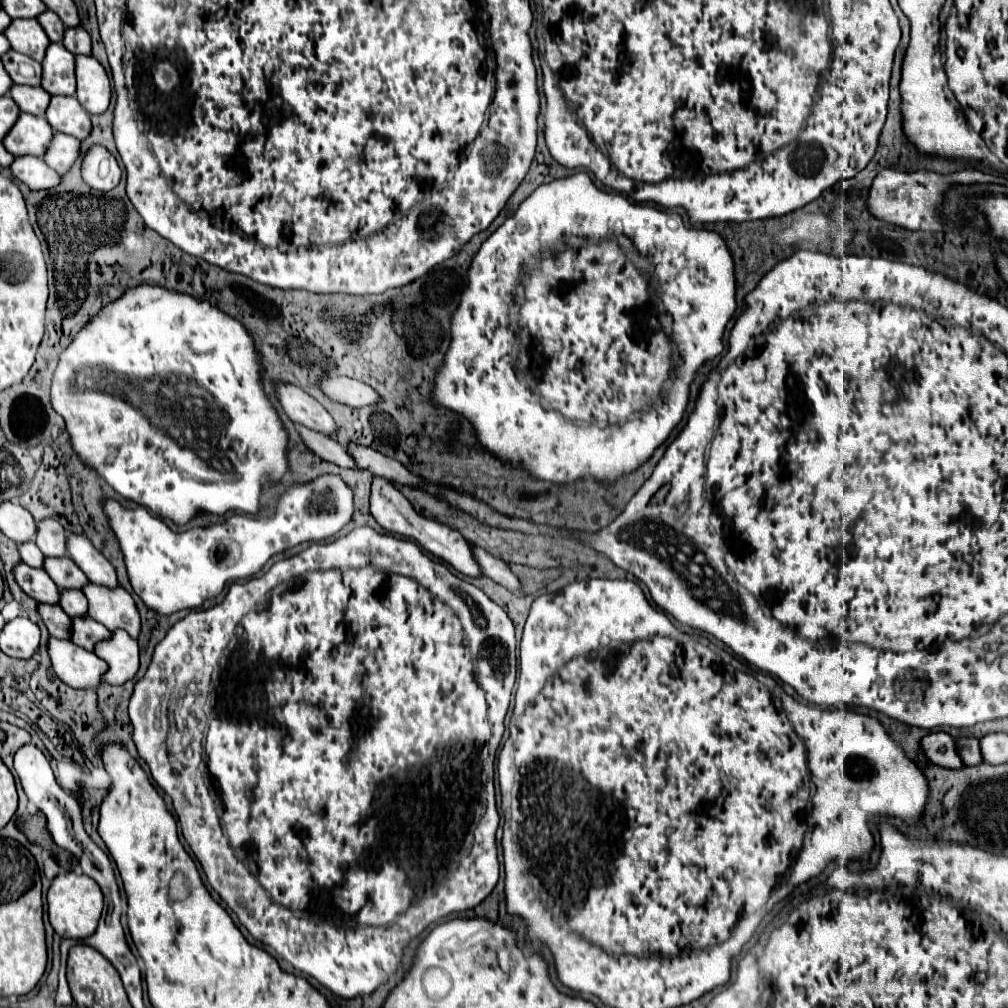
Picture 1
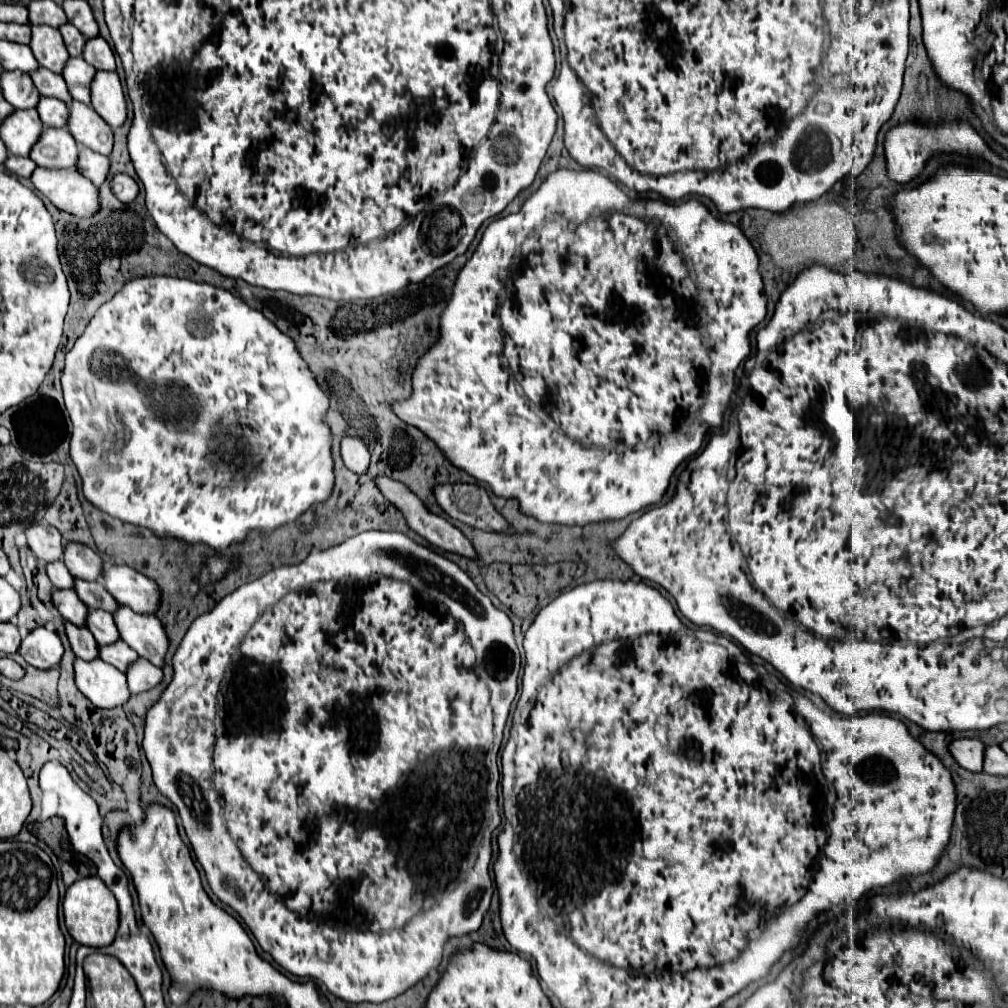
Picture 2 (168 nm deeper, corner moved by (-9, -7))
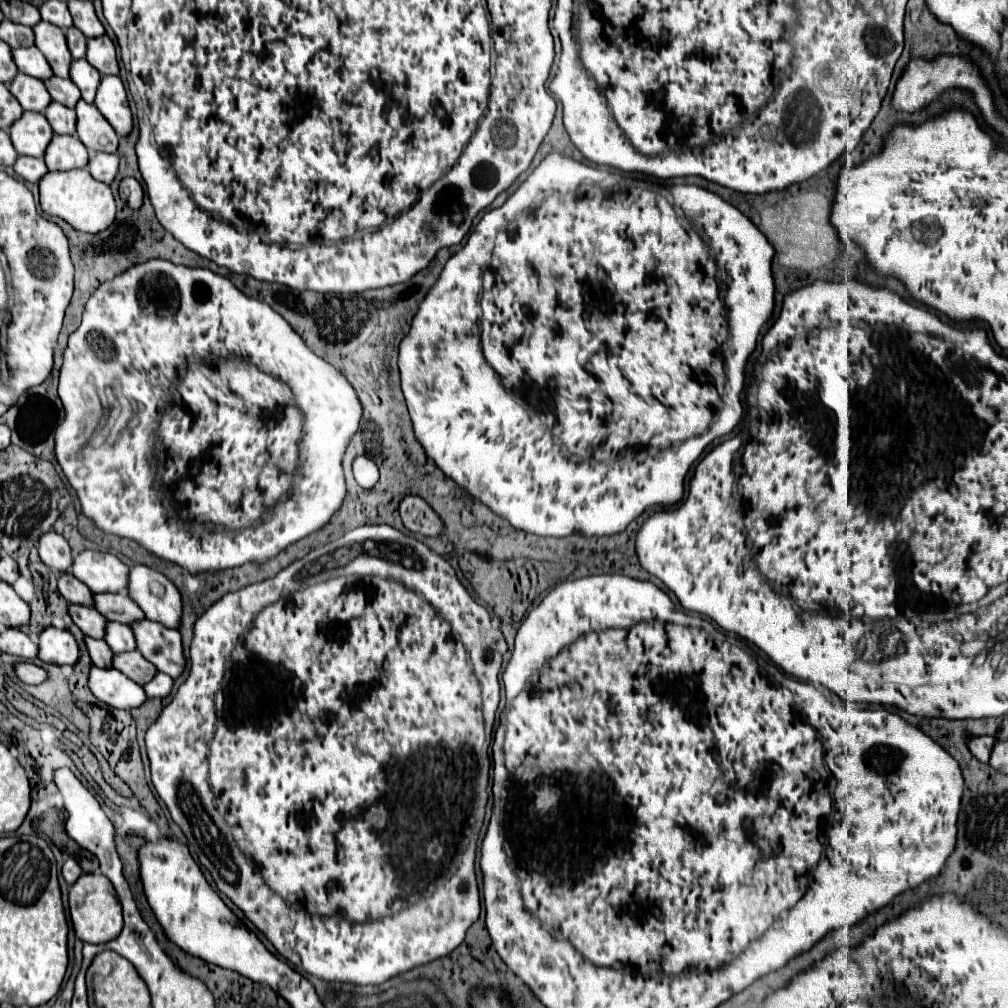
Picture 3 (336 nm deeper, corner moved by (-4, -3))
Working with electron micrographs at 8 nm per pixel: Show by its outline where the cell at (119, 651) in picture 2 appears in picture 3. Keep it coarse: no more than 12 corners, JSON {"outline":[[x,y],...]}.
{"outline":[[138,650],[116,654],[114,668],[140,686],[158,672]]}

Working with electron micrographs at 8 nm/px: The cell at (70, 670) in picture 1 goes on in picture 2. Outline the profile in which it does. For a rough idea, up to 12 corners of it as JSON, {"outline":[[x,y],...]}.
{"outline":[[75,658],[77,688],[99,708],[131,696],[125,674],[99,658]]}

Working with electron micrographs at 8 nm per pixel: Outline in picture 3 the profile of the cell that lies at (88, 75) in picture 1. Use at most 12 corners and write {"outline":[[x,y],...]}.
{"outline":[[102,76],[94,104],[118,136],[132,132],[132,112],[118,76]]}

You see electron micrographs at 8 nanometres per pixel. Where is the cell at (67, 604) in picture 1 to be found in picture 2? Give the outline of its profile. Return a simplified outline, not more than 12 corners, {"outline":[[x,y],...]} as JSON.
{"outline":[[89,608],[85,626],[97,644],[119,640],[113,616]]}

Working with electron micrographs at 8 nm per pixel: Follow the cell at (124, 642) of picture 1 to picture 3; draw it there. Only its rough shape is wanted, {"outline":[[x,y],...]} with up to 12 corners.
{"outline":[[158,672],[156,678],[144,686],[150,698],[166,698],[174,680]]}

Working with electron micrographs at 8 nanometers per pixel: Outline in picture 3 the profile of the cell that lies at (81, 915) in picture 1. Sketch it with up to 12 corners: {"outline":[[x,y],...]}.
{"outline":[[104,874],[70,886],[76,936],[104,944],[122,932],[122,906]]}

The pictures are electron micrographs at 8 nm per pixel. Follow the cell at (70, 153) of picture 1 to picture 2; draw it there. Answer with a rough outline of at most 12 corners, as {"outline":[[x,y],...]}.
{"outline":[[79,146],[75,166],[99,186],[109,172],[109,158]]}

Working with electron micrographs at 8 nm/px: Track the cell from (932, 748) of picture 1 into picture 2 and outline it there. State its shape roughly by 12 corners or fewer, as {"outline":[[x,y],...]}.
{"outline":[[959,738],[951,756],[969,772],[983,770],[983,742]]}

